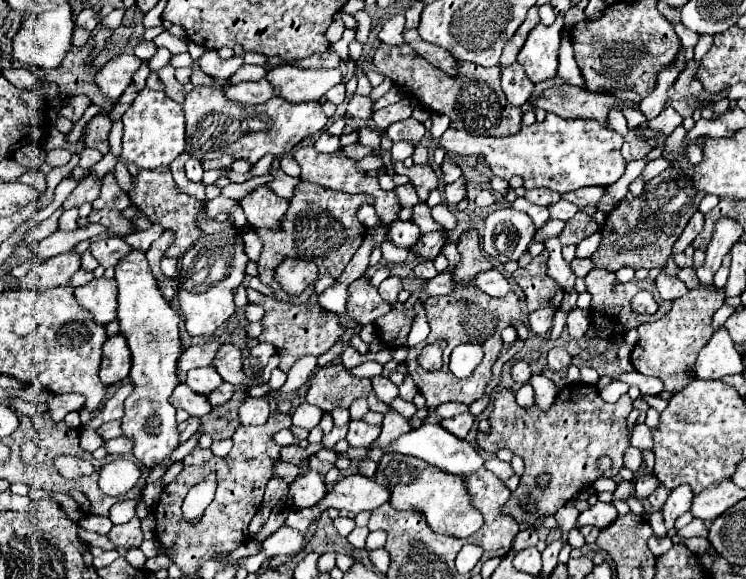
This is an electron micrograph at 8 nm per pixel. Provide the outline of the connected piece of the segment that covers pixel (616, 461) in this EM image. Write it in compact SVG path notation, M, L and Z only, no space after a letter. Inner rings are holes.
M589 383L565 385L547 411L543 411L537 403L533 407L519 407L511 389L497 391L493 397L493 411L489 415L489 431L477 433L477 443L481 449L487 451L513 451L525 461L527 473L527 479L523 477L519 489L511 493L511 499L505 505L505 513L513 515L517 523L535 523L539 515L557 513L577 493L587 491L595 479L613 479L623 467L623 453L629 447L625 419L631 411L633 405L629 395L623 395L617 403L607 403L601 399L597 387ZM603 455L611 457L615 473L597 471L597 459ZM535 473L551 475L547 491L537 491ZM521 497L531 497L531 501L535 503L535 511L527 511L523 505L517 505Z

